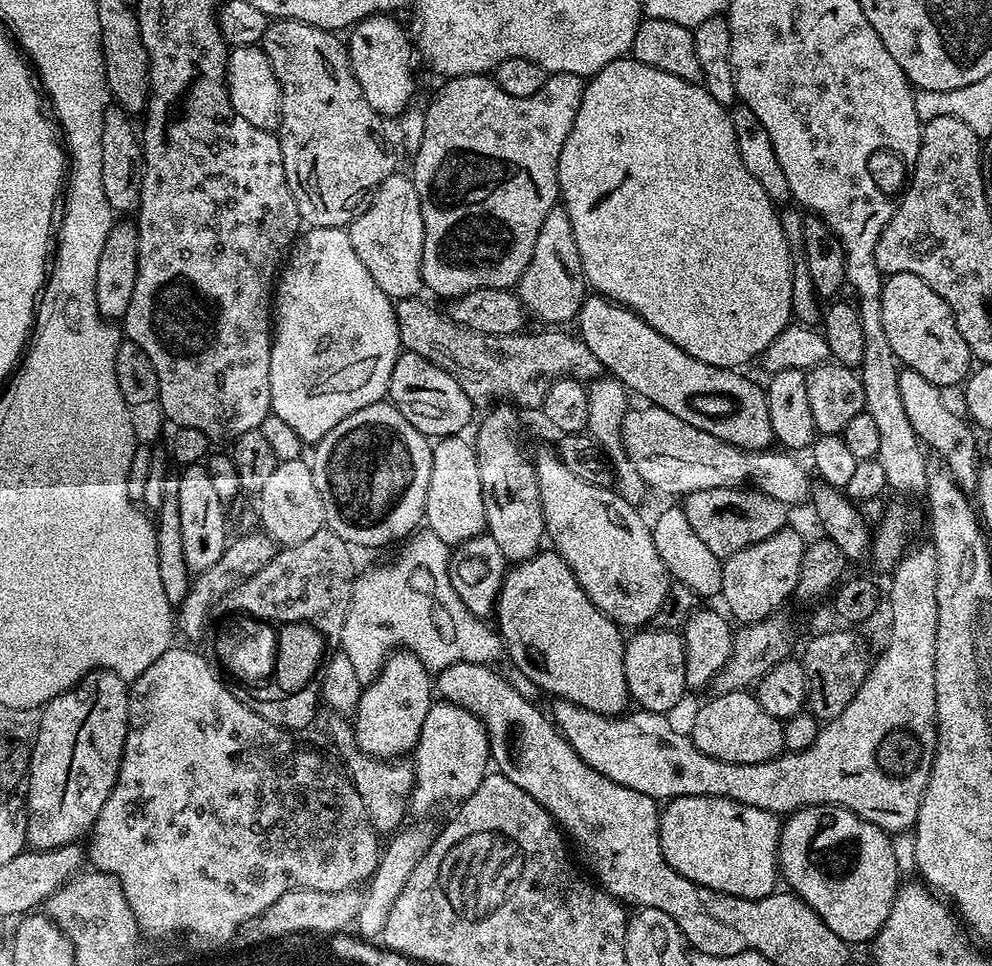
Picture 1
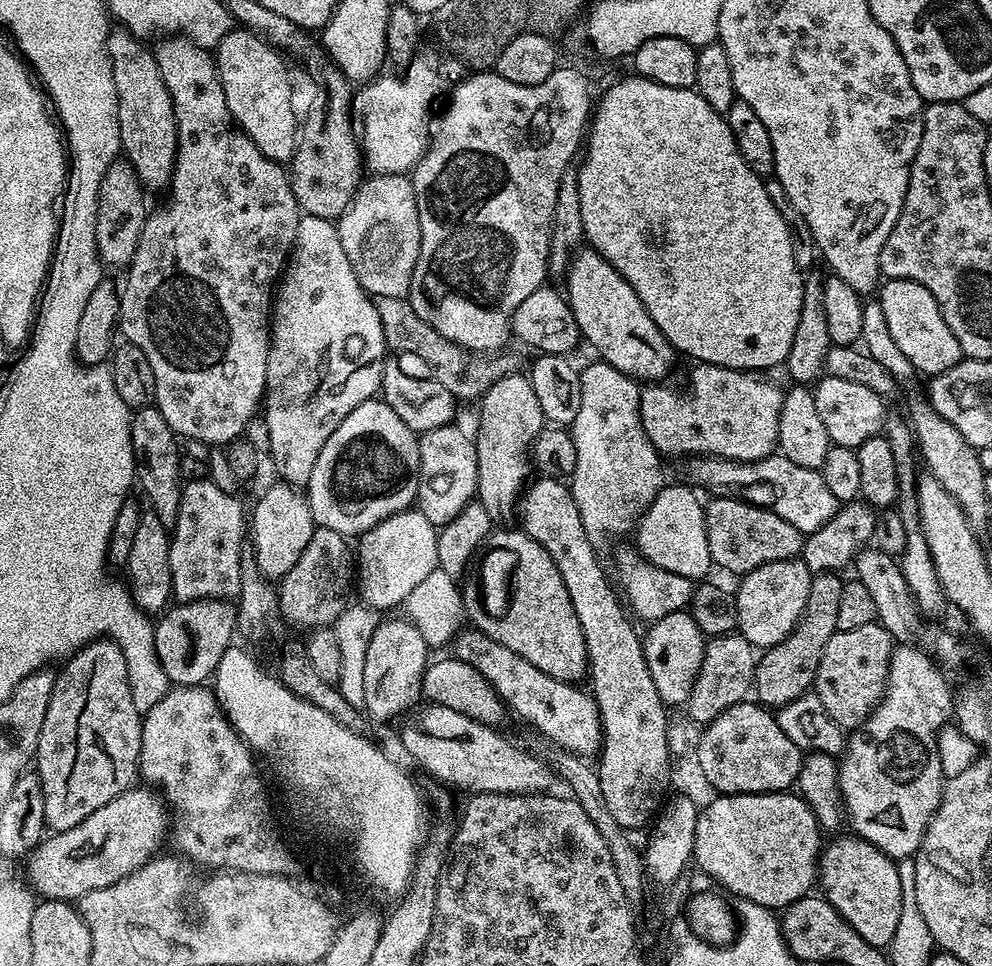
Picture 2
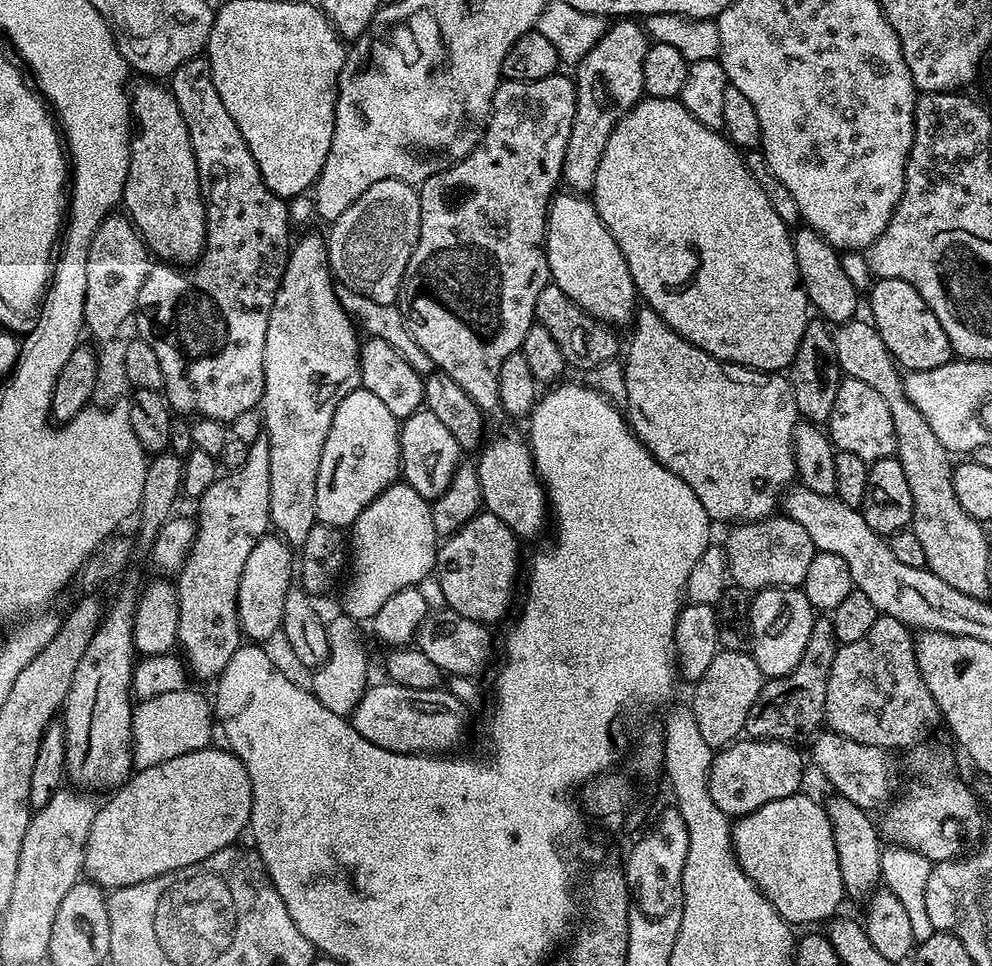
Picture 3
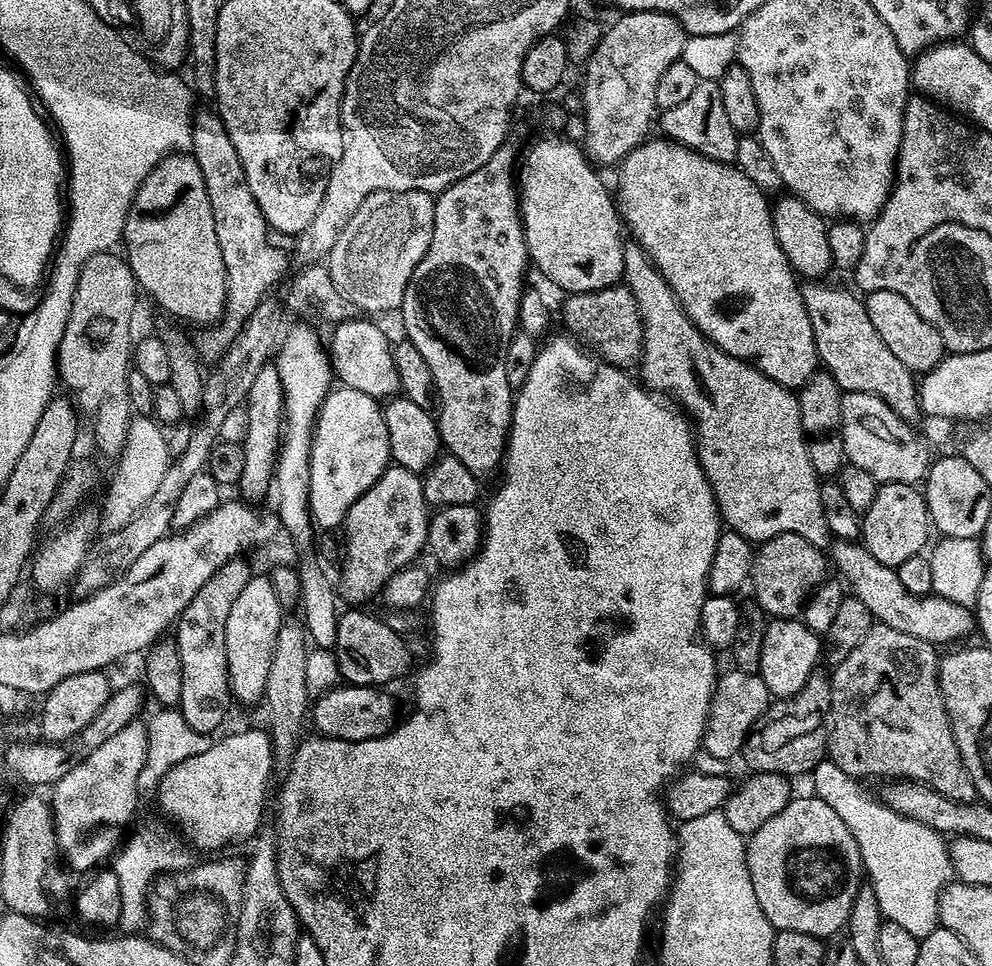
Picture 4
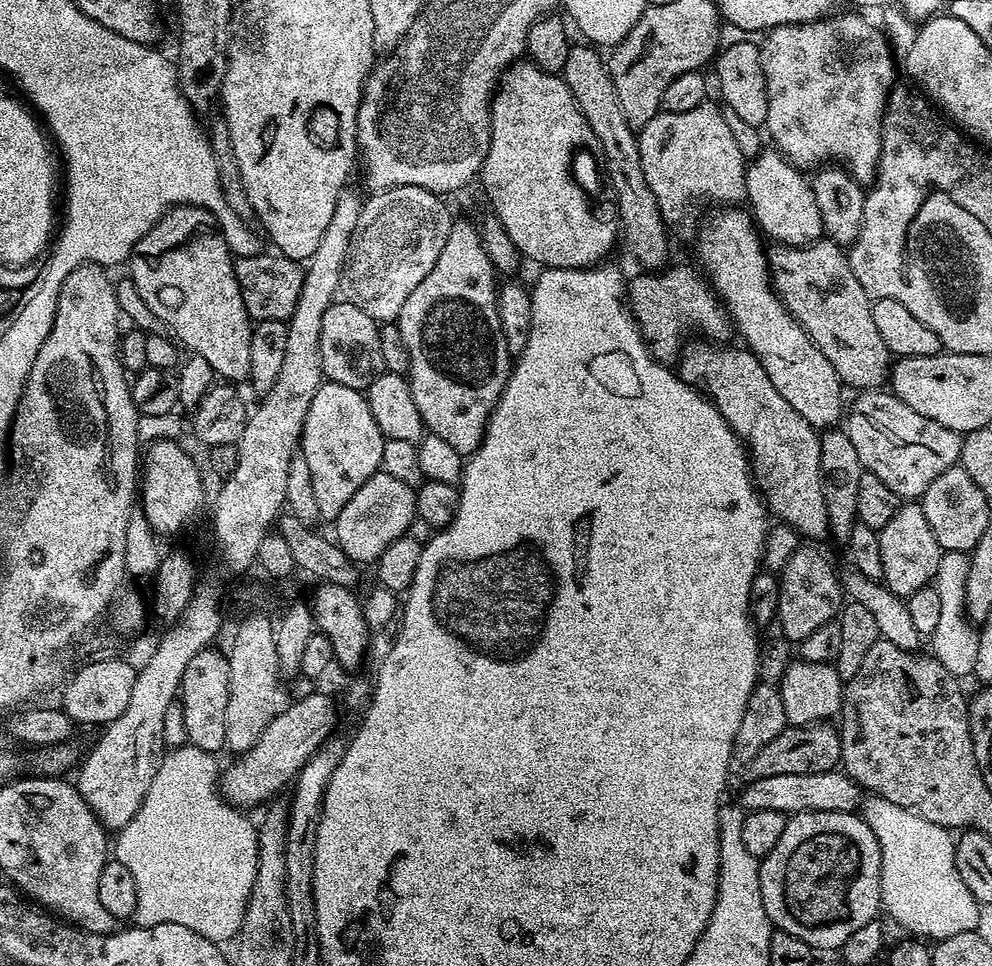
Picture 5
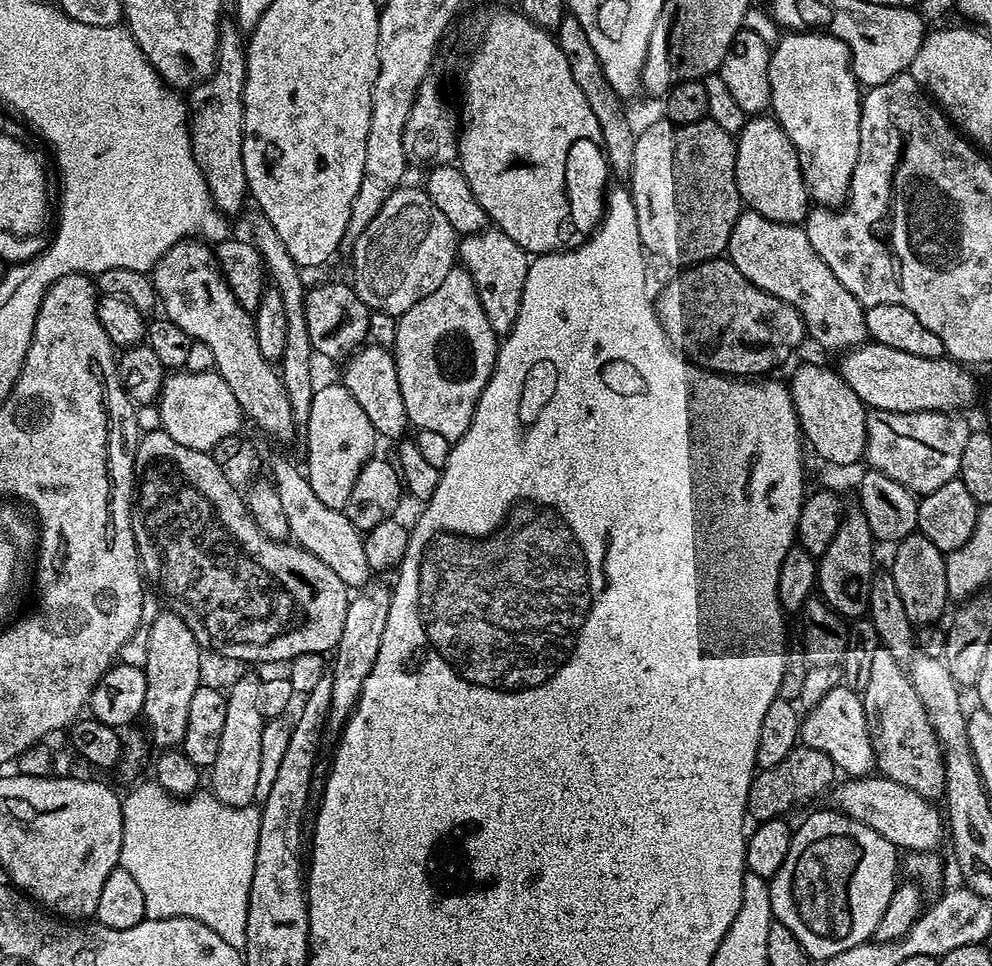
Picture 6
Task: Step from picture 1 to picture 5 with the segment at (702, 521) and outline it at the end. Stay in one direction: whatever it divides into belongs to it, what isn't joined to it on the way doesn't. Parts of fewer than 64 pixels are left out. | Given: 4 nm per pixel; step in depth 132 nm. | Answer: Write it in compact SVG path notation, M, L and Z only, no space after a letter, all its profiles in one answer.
M801 546L778 572L778 591L780 597L776 603L776 616L782 624L782 630L788 640L799 642L810 638L818 626L826 626L837 619L842 607L842 580L832 569L832 564L819 552L819 547Z

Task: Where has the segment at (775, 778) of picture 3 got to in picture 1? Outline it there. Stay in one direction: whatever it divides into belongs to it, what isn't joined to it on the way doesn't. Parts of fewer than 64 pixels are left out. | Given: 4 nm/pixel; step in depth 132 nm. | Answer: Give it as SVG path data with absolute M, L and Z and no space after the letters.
M751 691L721 692L713 697L697 710L690 729L694 746L702 754L722 762L761 764L785 751L783 723L766 714Z

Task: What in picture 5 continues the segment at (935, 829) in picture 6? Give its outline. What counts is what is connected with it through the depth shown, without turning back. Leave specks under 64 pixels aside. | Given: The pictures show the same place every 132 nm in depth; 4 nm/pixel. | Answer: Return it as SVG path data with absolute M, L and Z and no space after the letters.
M843 771L814 774L774 774L774 778L749 779L740 792L739 807L745 813L778 810L785 814L798 812L856 812L862 804L862 789Z

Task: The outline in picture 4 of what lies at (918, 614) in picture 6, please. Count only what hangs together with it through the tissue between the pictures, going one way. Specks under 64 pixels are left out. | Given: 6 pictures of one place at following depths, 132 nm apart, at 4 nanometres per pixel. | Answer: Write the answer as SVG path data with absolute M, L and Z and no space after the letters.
M890 482L879 485L874 502L870 504L870 510L862 514L864 548L870 554L874 554L874 558L894 569L906 562L906 558L921 555L929 547L928 532L930 533L928 507L924 501L923 491L916 484Z

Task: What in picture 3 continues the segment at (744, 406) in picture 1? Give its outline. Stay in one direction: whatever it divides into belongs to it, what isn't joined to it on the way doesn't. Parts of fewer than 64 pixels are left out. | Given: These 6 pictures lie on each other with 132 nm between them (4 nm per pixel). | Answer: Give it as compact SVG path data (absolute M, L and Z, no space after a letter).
M584 194L567 195L553 196L548 205L548 233L544 245L551 283L557 284L566 298L603 324L627 325L638 311L638 293L634 278L630 278L630 266L626 266L618 242L614 242L602 218L598 218L591 199Z

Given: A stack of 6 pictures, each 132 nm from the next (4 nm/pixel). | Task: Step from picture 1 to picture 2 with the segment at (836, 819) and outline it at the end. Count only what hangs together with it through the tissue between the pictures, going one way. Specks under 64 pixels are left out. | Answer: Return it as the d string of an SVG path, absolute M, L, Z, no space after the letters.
M844 835L829 839L832 841L827 841L820 853L818 884L824 887L822 895L870 946L887 949L902 915L902 878L896 869L897 861L860 836Z

